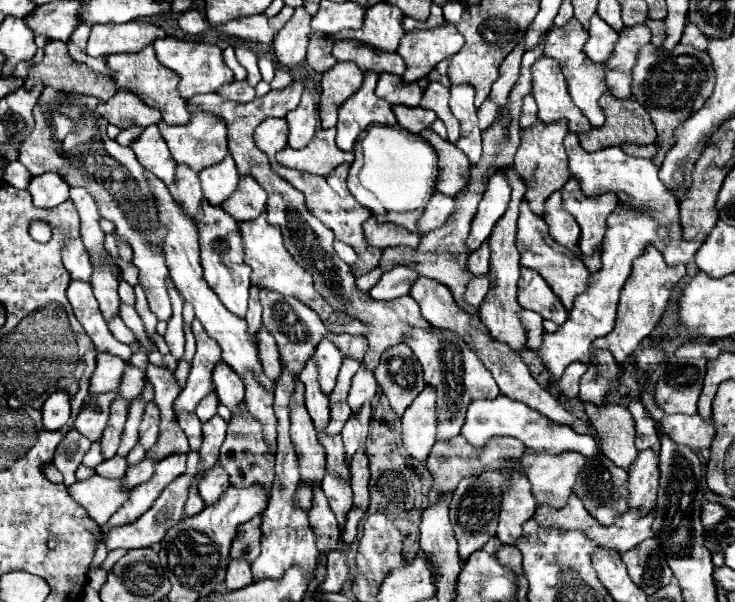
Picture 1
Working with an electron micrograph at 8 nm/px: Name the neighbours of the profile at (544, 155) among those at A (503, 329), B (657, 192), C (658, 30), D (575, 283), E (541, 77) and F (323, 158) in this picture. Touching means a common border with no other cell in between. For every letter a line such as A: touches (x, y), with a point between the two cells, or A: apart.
A: touches (520, 179)
B: touches (566, 154)
C: apart
D: touches (531, 209)
E: touches (555, 121)
F: apart

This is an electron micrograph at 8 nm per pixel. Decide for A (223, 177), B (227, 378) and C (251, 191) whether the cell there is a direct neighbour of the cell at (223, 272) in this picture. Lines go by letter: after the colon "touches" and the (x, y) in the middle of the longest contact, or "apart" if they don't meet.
A: touches (211, 203)
B: apart
C: touches (229, 215)

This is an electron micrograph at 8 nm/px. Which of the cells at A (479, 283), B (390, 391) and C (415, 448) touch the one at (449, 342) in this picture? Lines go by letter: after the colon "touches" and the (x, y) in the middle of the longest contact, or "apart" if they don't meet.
A: apart
B: touches (416, 359)
C: touches (436, 408)

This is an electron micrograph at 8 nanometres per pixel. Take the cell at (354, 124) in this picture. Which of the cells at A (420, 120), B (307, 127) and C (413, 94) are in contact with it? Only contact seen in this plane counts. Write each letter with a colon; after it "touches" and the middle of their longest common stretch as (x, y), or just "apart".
A: touches (394, 114)
B: apart
C: touches (377, 95)

